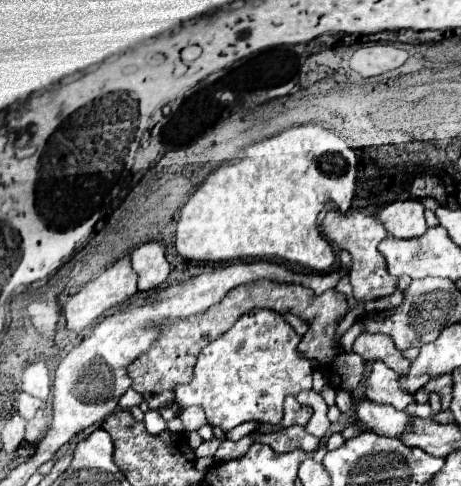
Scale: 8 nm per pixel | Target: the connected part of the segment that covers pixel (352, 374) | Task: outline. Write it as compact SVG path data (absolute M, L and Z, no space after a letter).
M254 281L248 285L240 285L232 289L220 303L212 305L204 313L184 317L184 319L174 319L166 325L160 325L160 339L152 343L150 351L140 355L136 361L130 363L128 375L132 379L132 389L138 391L150 405L150 409L160 409L164 405L174 403L174 387L180 383L188 383L192 379L192 369L196 365L198 353L212 341L224 335L236 319L240 319L244 313L250 309L260 307L260 309L272 309L280 315L292 313L300 319L312 321L312 327L302 339L302 349L308 359L318 359L318 369L324 373L328 383L334 389L344 389L344 391L354 391L364 375L366 363L360 359L356 353L346 353L338 349L340 345L334 341L334 331L338 317L348 309L348 301L342 293L338 291L326 291L322 295L314 295L310 289L302 285L288 285L288 283L278 283L278 281Z

